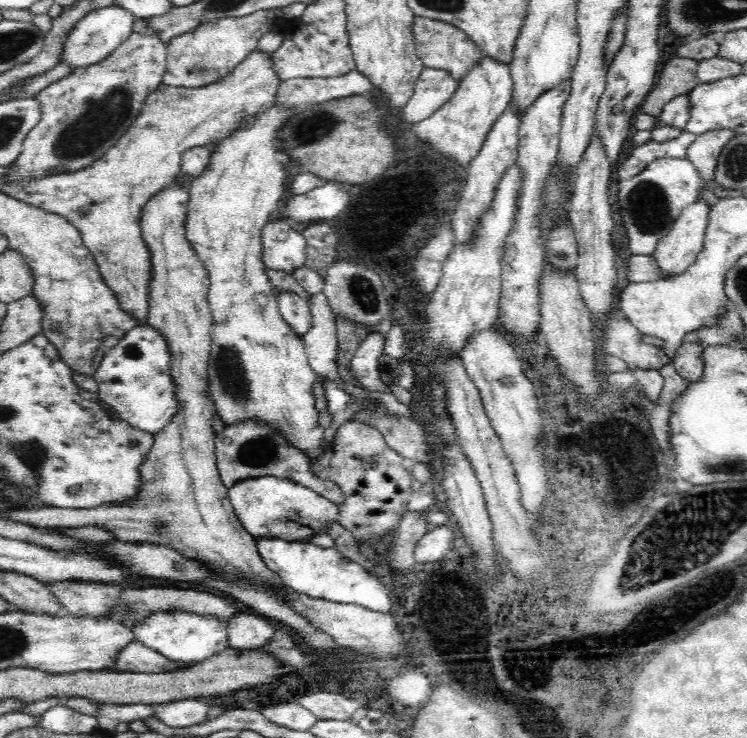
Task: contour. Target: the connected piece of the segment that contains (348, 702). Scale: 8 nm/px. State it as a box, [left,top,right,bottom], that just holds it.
[298,692,361,721]

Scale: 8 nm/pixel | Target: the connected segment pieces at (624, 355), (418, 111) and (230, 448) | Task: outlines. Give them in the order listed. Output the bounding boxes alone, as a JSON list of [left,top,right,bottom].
[[601,315,672,370],[404,68,458,125],[215,418,344,504]]

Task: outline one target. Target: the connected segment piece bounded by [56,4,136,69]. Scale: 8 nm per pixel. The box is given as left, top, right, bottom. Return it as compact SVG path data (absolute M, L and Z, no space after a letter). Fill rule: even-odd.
M116 4L89 12L70 30L66 42L62 44L62 56L56 63L70 63L75 69L102 62L132 34L134 20L136 20L134 13Z

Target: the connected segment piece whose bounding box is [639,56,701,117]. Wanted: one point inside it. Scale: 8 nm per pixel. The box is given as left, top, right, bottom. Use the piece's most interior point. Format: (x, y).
(678, 75)

